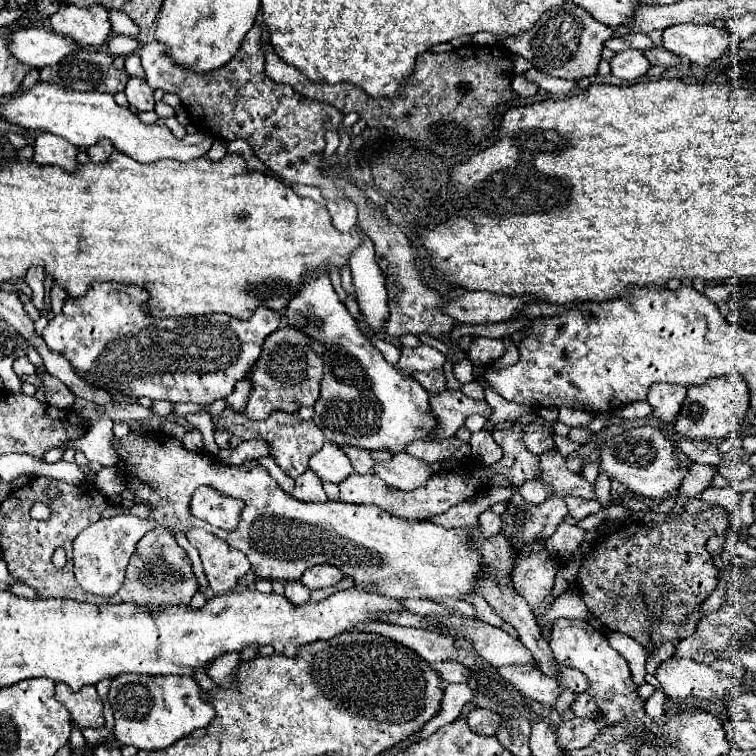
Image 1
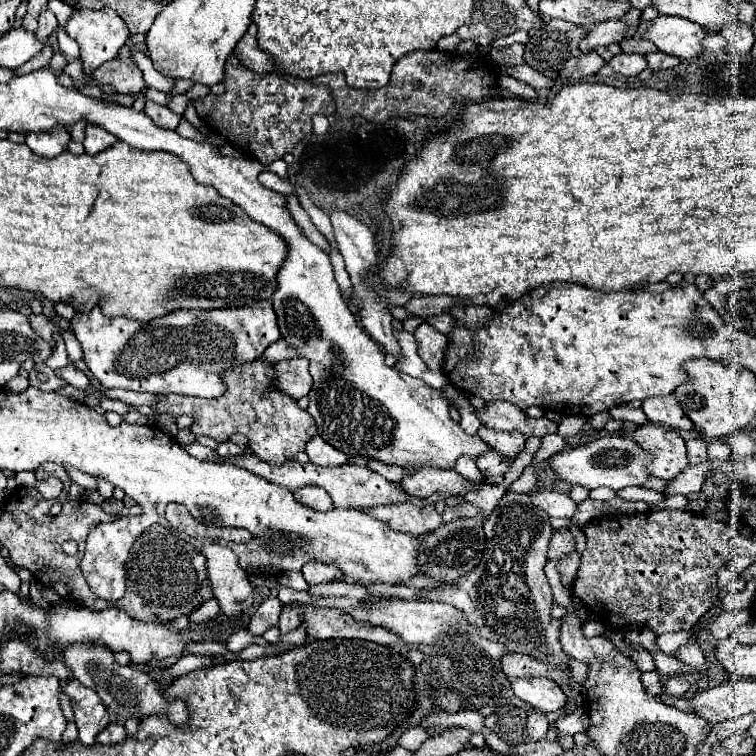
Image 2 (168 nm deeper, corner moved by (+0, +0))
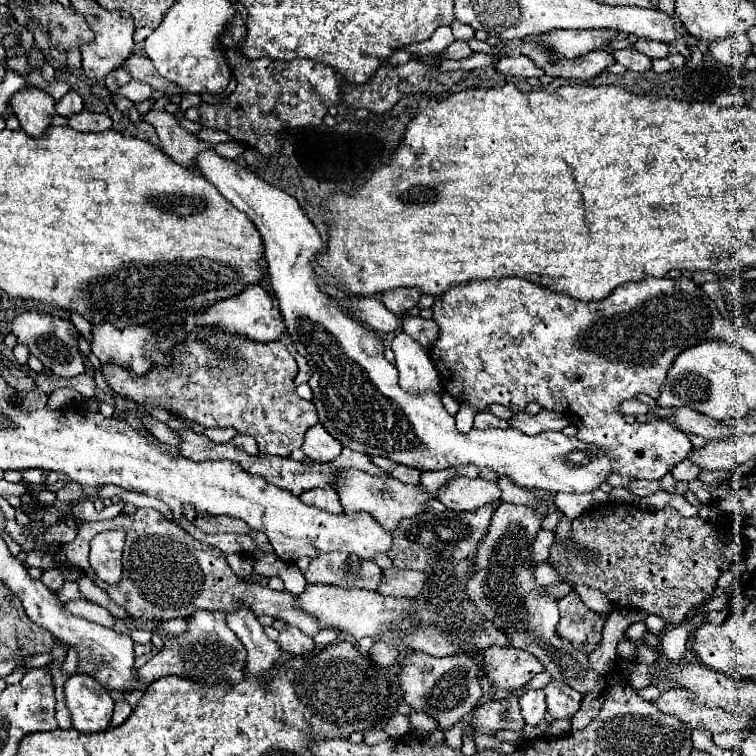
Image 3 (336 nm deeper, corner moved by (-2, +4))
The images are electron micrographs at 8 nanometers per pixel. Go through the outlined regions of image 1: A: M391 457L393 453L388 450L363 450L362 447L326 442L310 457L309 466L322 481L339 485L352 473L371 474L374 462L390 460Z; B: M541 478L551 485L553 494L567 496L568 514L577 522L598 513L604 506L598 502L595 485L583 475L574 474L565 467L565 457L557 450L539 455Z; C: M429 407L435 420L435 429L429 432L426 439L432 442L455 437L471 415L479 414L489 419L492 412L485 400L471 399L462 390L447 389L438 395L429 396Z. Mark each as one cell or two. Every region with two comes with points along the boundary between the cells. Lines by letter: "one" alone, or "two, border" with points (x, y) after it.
A: two, border (341, 446), (341, 450), (349, 458), (351, 467), (355, 472)
B: two, border (567, 496), (572, 494), (596, 500)
C: one

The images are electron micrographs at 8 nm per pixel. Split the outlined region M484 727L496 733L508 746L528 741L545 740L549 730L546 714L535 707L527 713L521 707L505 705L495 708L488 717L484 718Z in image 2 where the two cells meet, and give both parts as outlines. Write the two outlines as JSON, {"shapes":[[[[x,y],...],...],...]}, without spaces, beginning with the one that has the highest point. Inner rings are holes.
{"shapes":[[[[505,705],[495,708],[488,717],[484,718],[484,727],[496,733],[508,746],[526,743],[531,740],[526,729],[527,712],[515,705]]],[[[532,707],[529,713],[527,713],[526,729],[527,734],[531,737],[531,741],[537,742],[545,740],[547,731],[549,730],[549,721],[546,714]]]]}

